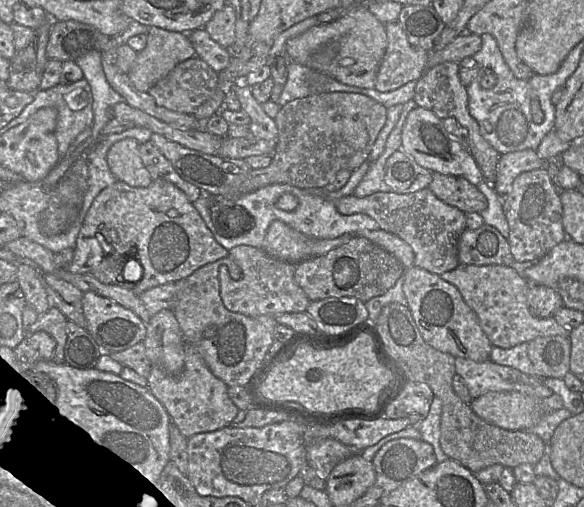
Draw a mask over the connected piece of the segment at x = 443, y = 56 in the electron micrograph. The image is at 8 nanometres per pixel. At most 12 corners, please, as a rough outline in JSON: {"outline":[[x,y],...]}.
{"outline":[[463,32],[444,49],[428,51],[427,69],[459,63],[481,47],[481,36]]}

